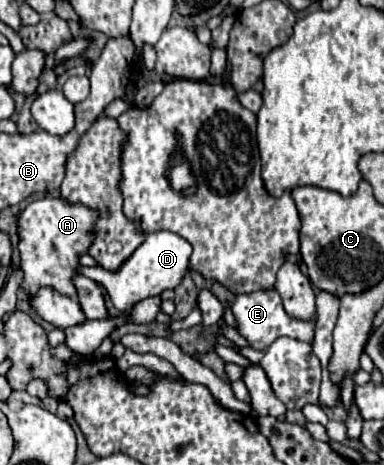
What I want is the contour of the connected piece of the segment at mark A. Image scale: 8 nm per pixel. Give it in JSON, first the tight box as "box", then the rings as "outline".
{"box":[18,197,98,297],"outline":[[[44,197],[32,201],[20,215],[18,233],[20,233],[20,257],[22,257],[22,271],[24,283],[22,287],[28,293],[36,293],[40,287],[48,285],[62,295],[74,297],[74,287],[70,287],[70,279],[76,275],[78,255],[86,253],[94,235],[92,227],[98,219],[98,213],[90,207],[82,205],[68,205],[64,199]]]}

